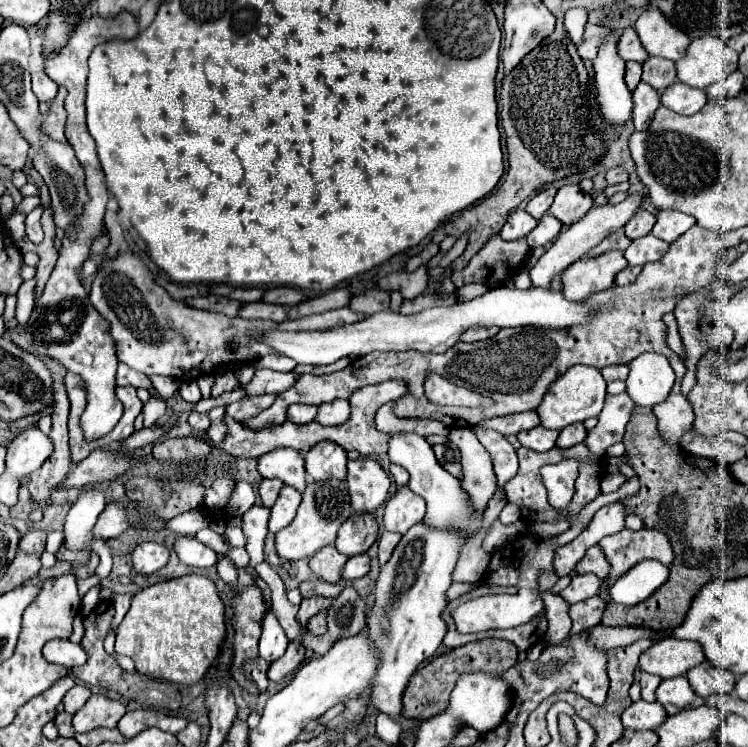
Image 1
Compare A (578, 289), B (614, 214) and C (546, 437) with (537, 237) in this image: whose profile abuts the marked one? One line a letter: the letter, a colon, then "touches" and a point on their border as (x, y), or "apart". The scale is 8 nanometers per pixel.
A: apart
B: touches (555, 239)
C: apart

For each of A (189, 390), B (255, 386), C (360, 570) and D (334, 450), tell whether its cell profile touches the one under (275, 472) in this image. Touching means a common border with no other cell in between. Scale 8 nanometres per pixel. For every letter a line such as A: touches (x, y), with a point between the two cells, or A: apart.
A: apart
B: apart
C: apart
D: touches (304, 465)

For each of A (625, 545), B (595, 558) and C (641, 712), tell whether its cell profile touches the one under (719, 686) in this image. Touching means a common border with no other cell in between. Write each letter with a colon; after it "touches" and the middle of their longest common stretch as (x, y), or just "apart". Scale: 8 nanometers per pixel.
A: apart
B: apart
C: apart

